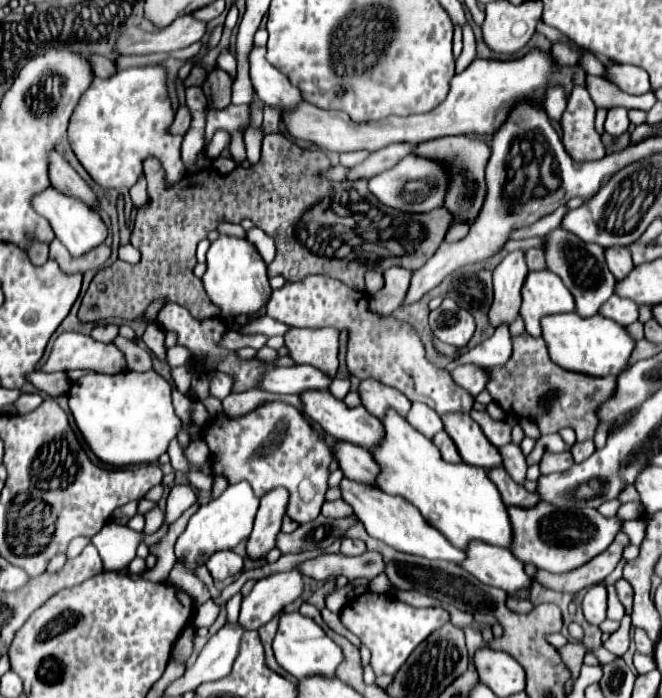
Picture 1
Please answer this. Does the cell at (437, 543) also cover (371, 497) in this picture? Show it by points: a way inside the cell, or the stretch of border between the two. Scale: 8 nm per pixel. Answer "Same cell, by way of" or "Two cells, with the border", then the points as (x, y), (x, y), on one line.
Same cell, by way of (411, 544)

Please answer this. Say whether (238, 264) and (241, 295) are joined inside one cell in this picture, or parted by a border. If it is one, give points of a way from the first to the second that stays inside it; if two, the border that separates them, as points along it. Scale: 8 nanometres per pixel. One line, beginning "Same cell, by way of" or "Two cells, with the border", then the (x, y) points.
Same cell, by way of (233, 280)

